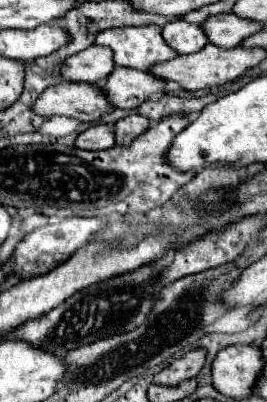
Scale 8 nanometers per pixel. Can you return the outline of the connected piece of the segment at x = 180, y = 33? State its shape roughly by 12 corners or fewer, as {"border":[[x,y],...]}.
{"border":[[182,17],[166,23],[162,35],[180,55],[208,43],[202,25]]}

